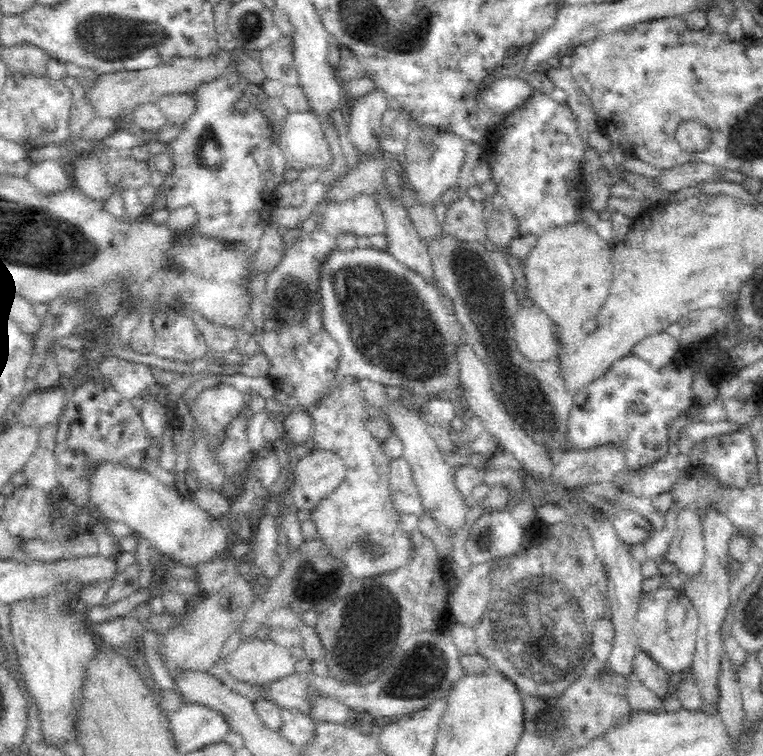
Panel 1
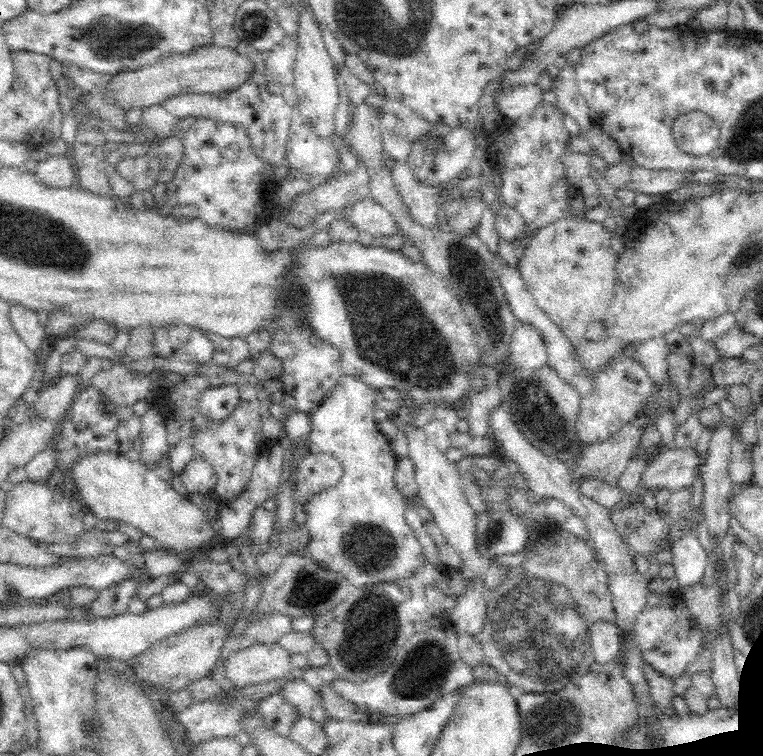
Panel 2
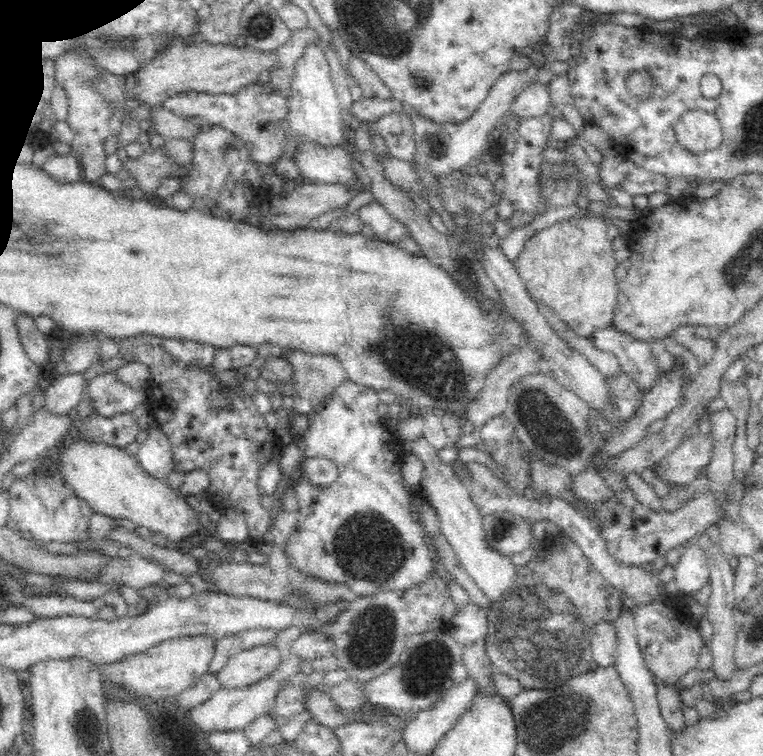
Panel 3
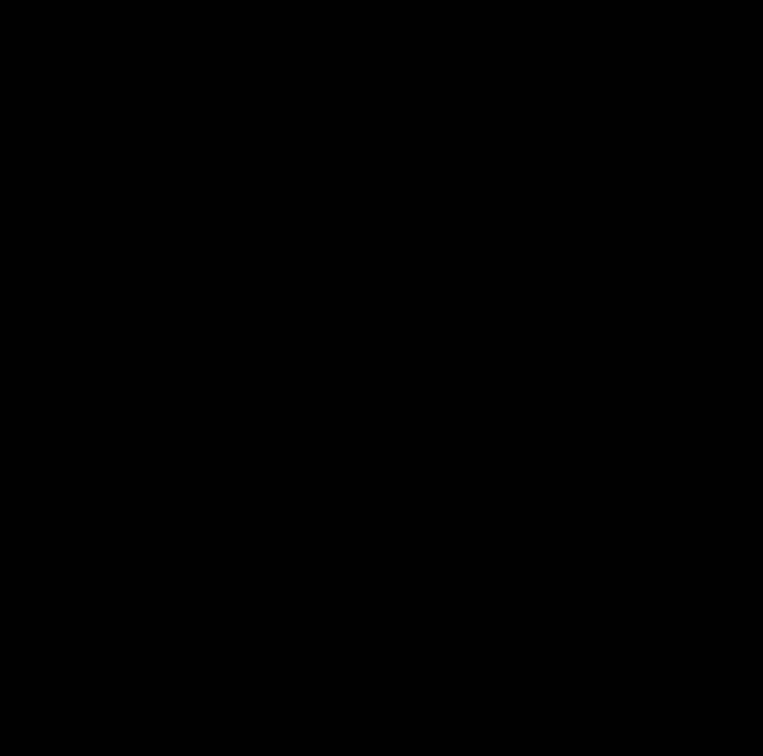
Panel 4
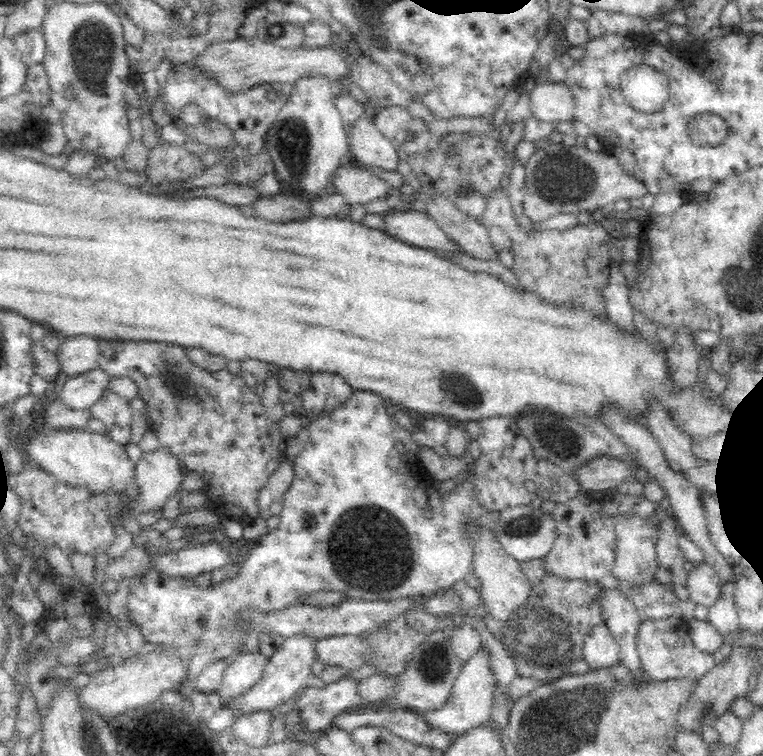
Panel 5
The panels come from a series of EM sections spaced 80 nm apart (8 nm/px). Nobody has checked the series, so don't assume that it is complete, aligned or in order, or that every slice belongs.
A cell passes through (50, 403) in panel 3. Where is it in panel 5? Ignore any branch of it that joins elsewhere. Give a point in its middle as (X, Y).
(83, 391)

